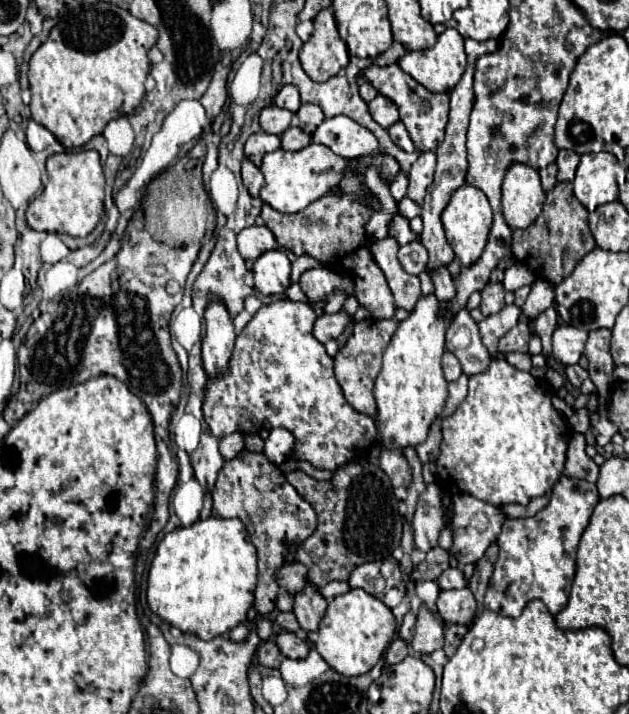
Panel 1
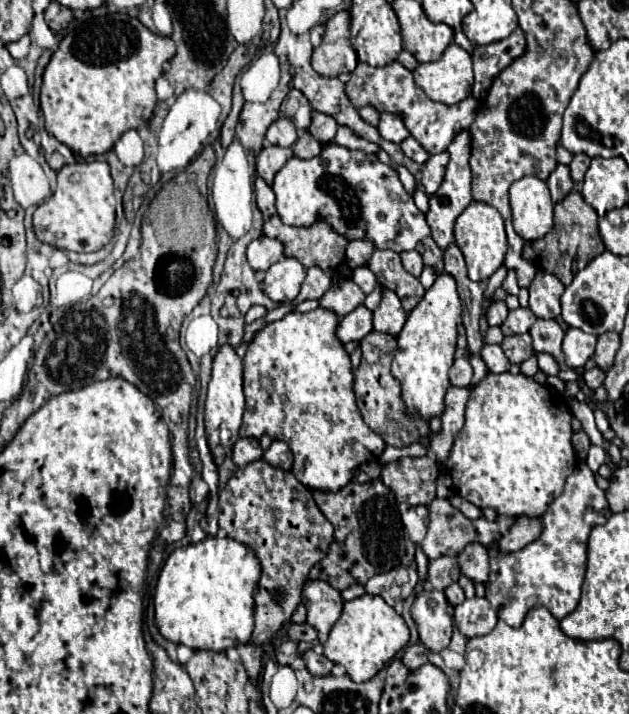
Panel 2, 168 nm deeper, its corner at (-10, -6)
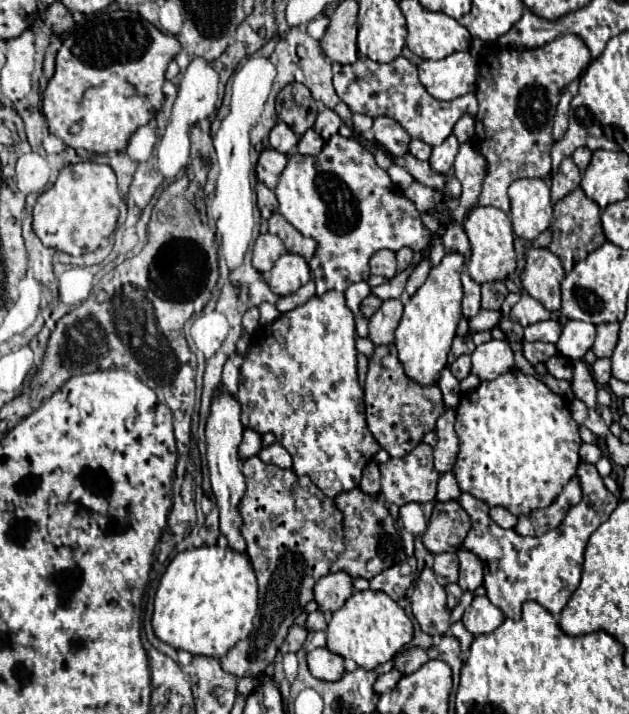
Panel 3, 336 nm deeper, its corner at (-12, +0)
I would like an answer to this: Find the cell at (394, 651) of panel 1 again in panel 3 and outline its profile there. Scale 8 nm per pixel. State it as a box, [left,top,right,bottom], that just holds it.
[374,669,400,695]

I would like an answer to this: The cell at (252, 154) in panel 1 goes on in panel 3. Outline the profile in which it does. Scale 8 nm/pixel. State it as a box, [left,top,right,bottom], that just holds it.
[256,149,288,189]

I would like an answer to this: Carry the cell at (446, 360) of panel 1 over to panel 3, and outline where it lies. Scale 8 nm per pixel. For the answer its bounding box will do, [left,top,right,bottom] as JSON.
[450,355,472,381]

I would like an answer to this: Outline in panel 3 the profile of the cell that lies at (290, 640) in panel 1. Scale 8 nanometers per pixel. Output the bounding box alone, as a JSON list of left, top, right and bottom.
[308,647,346,681]

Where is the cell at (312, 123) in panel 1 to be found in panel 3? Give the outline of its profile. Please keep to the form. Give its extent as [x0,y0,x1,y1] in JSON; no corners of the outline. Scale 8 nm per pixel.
[314,107,342,139]

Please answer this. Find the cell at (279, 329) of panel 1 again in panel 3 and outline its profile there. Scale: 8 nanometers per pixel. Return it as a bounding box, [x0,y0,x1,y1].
[238,291,380,497]

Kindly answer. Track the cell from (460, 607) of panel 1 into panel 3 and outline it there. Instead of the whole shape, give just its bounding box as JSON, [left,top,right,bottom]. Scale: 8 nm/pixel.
[462,595,504,635]

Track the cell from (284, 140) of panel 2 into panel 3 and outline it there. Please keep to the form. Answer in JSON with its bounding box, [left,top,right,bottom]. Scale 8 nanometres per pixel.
[270,121,298,153]

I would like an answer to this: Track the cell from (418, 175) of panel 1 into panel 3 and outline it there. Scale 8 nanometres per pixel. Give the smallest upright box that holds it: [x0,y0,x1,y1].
[430,135,458,173]

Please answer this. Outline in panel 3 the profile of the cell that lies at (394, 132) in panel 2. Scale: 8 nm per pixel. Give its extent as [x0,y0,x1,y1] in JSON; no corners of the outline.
[372,117,410,157]

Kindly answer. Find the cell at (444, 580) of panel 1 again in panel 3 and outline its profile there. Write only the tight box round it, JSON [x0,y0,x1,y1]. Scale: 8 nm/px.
[446,583,462,609]

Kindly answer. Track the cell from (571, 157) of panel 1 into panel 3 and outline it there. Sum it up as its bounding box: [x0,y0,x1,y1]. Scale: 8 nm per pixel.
[572,147,592,171]

